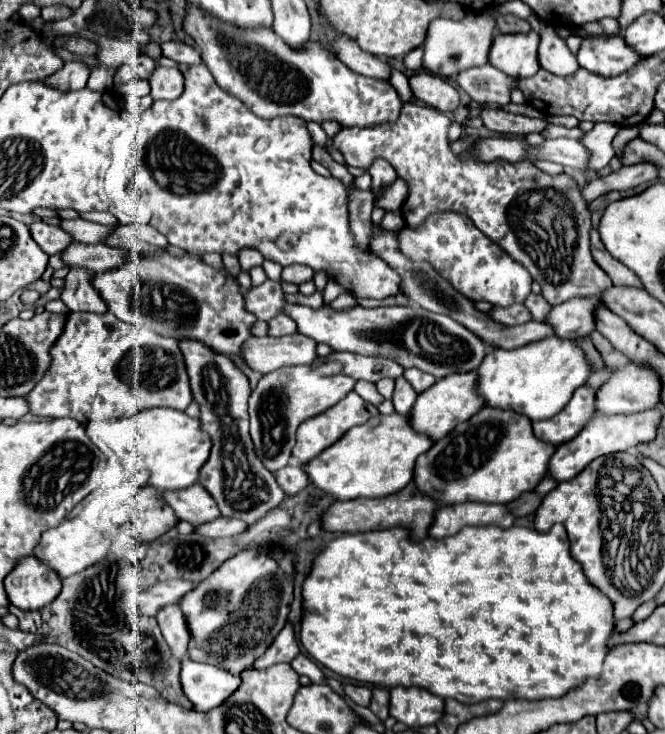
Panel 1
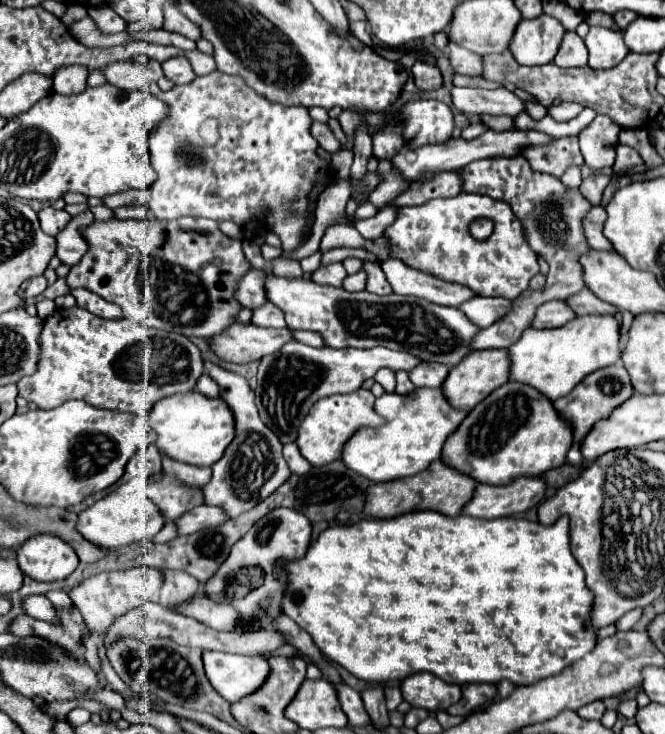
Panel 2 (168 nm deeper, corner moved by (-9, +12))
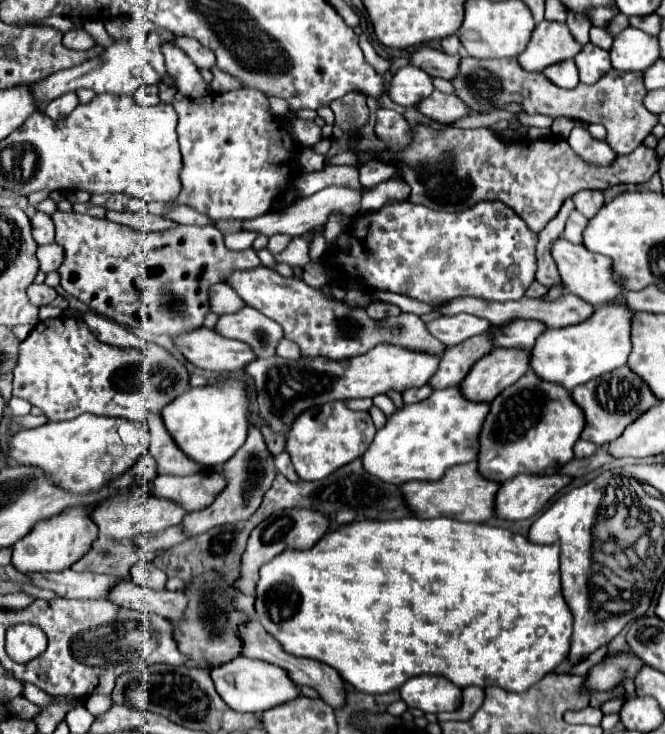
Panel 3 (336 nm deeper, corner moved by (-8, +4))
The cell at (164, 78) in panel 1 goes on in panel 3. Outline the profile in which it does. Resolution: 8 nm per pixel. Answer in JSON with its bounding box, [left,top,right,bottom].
[163,42,209,98]

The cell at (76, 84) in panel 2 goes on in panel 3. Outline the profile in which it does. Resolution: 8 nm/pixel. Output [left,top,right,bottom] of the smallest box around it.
[45,94,79,120]

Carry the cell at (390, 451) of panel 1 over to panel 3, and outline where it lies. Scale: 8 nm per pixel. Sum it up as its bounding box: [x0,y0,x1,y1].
[361,388,489,486]

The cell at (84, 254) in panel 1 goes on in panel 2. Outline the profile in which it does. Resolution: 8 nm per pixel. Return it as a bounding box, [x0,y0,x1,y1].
[56,210,94,264]

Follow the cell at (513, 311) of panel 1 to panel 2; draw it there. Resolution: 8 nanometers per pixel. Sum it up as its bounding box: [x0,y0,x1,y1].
[460,296,512,328]

